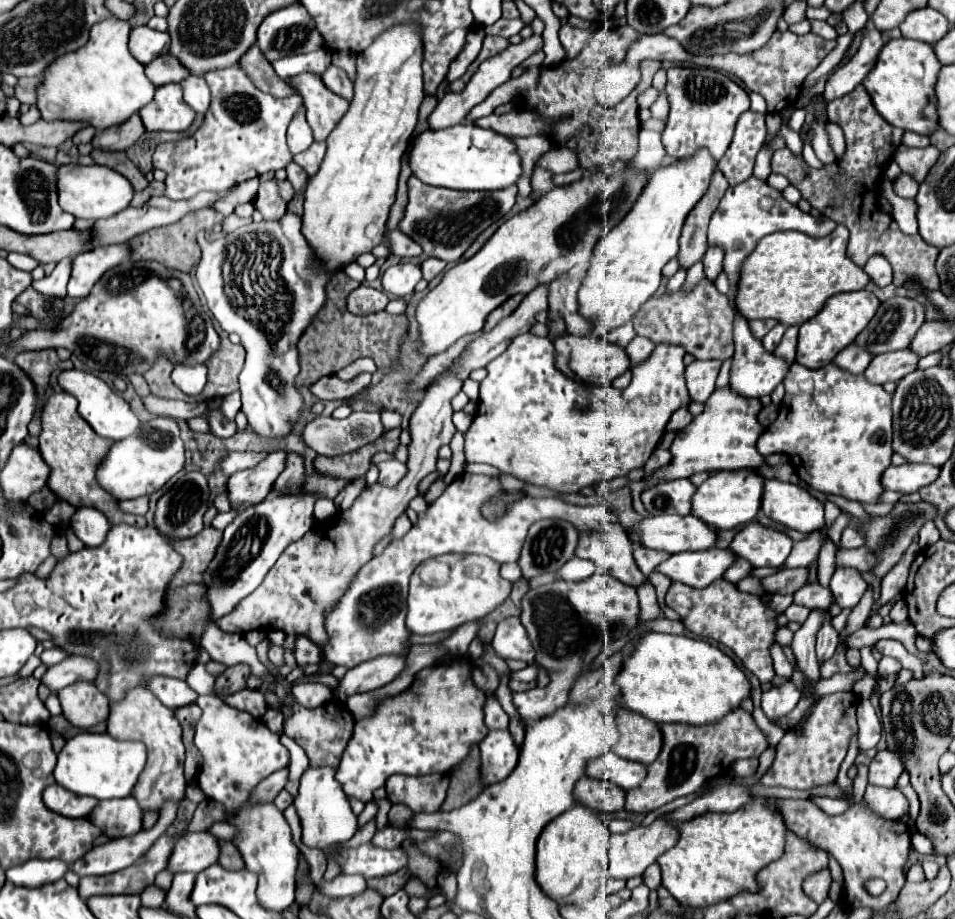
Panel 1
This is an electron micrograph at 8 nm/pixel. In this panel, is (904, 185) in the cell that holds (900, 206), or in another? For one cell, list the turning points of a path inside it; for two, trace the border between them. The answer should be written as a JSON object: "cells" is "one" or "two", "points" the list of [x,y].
{"cells":"two","points":[[892,183],[894,192],[898,196],[900,196],[900,198],[915,199]]}

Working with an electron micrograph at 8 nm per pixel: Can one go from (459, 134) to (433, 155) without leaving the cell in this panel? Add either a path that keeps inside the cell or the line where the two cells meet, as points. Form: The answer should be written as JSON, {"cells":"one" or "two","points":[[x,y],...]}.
{"cells":"one","points":[[449,147]]}

